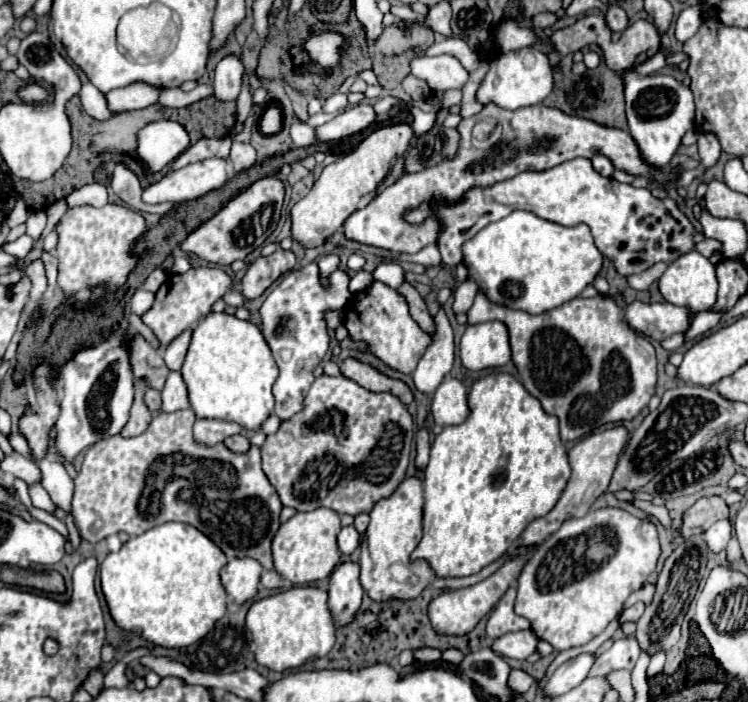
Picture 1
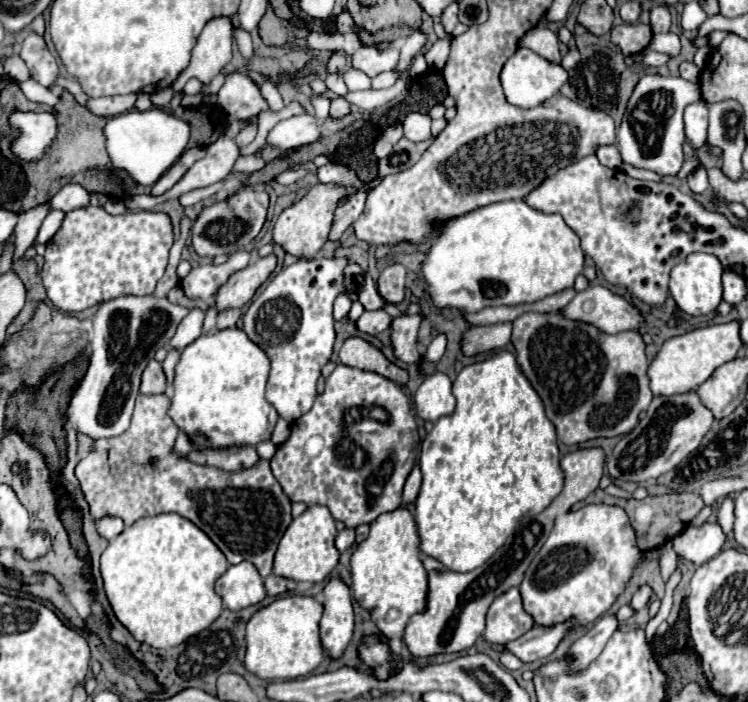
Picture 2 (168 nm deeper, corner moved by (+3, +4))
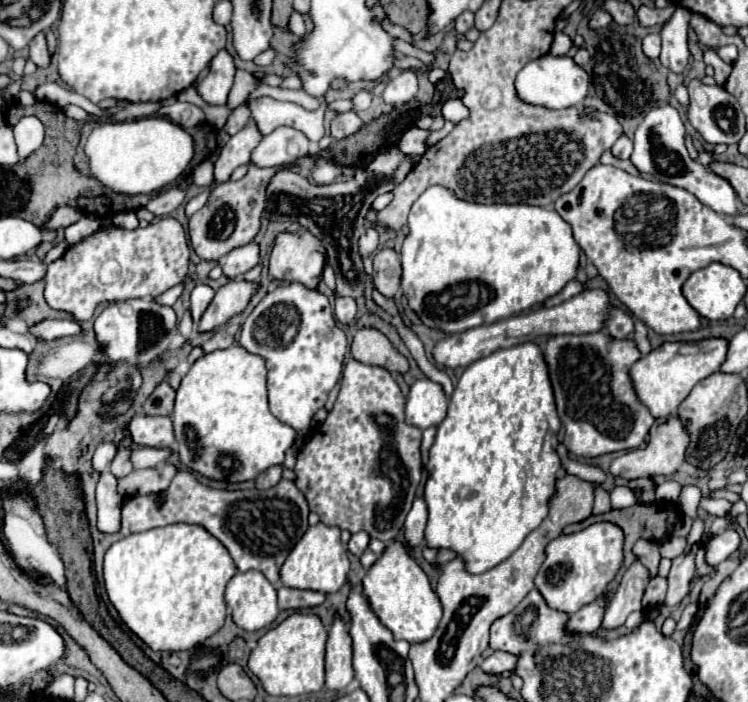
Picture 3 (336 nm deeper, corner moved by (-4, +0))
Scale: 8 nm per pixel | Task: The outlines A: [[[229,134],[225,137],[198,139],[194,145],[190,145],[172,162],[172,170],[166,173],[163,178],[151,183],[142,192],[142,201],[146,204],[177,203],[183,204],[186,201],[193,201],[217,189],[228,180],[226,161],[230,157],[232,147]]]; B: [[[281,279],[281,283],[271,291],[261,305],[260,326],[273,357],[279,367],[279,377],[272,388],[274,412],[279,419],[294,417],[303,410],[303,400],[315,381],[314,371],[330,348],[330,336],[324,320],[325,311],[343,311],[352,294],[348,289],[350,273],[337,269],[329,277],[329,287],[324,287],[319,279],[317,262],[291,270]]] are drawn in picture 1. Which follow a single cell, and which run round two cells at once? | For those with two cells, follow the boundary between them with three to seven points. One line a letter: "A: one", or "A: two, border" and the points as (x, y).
A: two, border (226, 160), (214, 157), (205, 158), (172, 170)
B: one

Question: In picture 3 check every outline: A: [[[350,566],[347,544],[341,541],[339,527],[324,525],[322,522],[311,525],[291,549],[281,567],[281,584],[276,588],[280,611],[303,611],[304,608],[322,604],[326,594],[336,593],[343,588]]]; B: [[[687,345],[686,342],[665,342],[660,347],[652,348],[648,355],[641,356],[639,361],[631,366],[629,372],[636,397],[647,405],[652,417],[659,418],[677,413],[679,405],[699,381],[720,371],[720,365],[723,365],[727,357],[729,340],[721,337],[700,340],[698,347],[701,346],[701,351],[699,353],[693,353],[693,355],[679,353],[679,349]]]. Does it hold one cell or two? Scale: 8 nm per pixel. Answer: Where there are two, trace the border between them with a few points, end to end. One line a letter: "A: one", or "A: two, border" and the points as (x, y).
A: two, border (281, 583), (285, 586), (317, 590), (325, 594)
B: one

